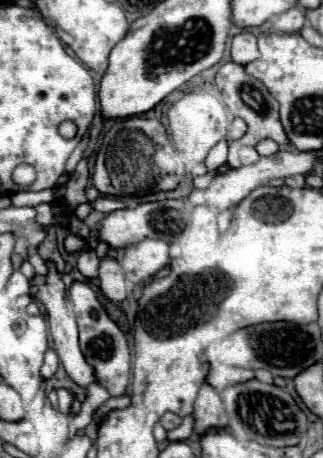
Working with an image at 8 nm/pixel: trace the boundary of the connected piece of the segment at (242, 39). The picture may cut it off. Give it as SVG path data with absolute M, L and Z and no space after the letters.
M244 31L232 39L232 61L246 65L258 57L260 57L260 53L258 53L256 37L250 31Z

